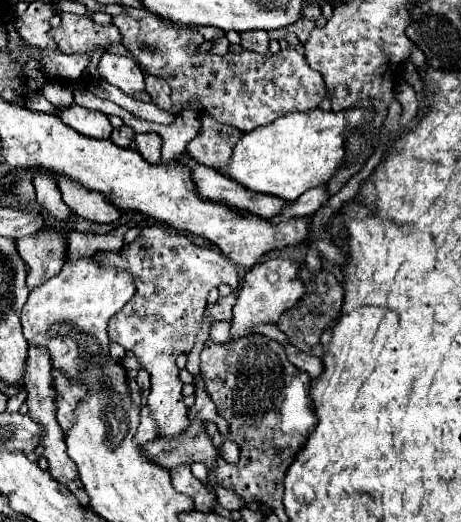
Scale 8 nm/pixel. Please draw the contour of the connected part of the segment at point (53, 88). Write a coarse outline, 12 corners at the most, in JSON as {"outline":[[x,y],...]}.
{"outline":[[48,80],[44,94],[54,106],[74,104],[68,84]]}

